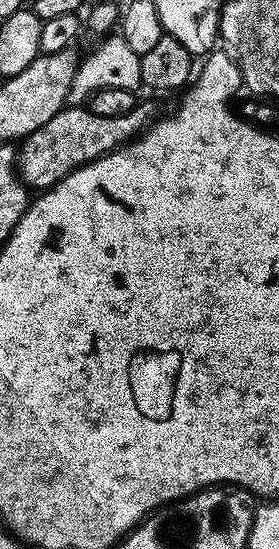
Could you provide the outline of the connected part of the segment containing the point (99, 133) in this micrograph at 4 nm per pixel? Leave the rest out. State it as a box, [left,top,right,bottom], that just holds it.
[16,101,155,191]

